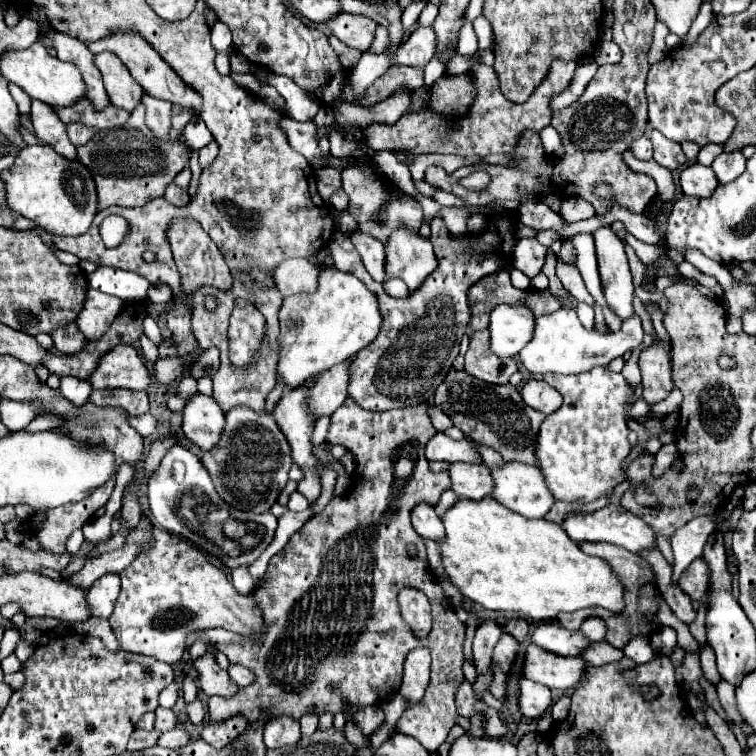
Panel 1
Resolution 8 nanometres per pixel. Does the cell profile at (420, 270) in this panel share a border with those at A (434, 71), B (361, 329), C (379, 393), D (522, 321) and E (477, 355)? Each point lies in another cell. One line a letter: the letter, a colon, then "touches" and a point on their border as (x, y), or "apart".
A: apart
B: apart
C: touches (433, 271)
D: apart
E: apart

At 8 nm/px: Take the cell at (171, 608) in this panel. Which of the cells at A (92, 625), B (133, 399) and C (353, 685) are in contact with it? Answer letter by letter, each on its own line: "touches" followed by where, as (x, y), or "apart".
A: touches (114, 634)
B: apart
C: touches (239, 633)

